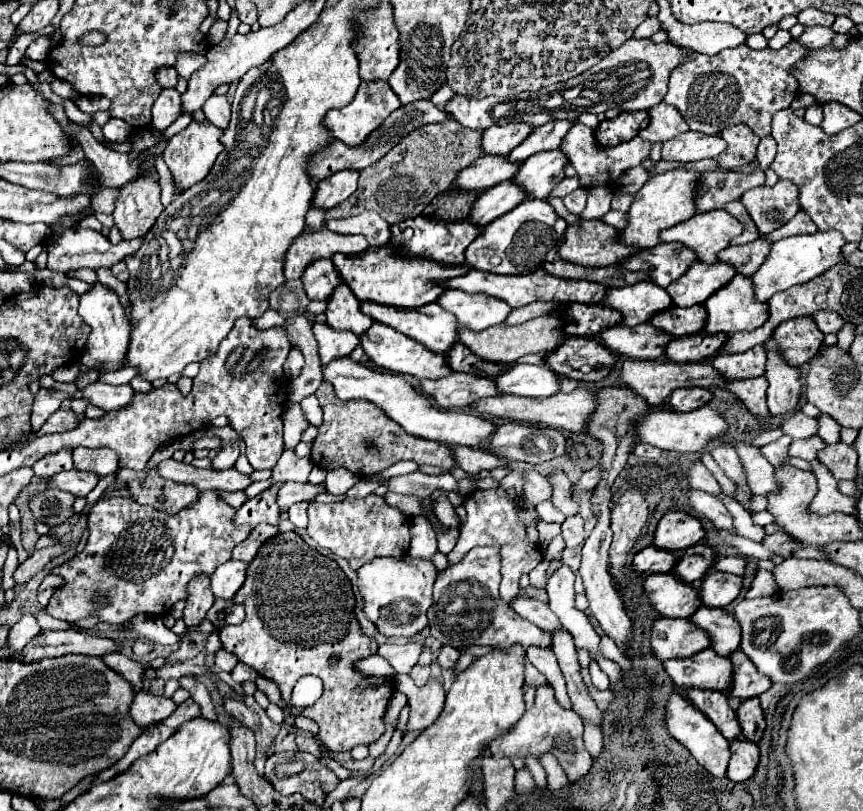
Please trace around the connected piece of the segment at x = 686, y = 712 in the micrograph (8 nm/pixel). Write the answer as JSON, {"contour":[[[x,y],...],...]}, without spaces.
{"contour":[[[676,692],[670,696],[670,702],[668,702],[666,726],[668,726],[670,736],[674,736],[678,742],[682,742],[690,750],[694,760],[698,764],[702,764],[712,776],[716,776],[716,778],[726,776],[726,768],[728,768],[728,760],[730,760],[730,742],[726,742],[726,738],[718,732],[718,728],[702,712],[698,712],[698,708],[690,706]]]}

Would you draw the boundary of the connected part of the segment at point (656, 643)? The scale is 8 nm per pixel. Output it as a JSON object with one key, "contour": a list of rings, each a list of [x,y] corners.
{"contour":[[[662,618],[652,628],[652,648],[656,658],[690,658],[712,644],[710,636],[690,620]]]}

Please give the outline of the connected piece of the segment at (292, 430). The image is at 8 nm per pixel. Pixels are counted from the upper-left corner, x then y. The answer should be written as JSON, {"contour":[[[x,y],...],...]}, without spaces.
{"contour":[[[288,404],[284,414],[282,414],[282,422],[284,422],[283,438],[284,443],[287,443],[287,449],[294,449],[302,432],[309,426],[309,421],[306,420],[300,404]]]}

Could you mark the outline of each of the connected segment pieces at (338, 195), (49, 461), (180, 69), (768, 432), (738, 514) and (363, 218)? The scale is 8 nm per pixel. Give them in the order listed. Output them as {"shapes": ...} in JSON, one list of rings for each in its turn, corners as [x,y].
{"shapes":[[[[340,170],[332,174],[330,178],[322,180],[318,184],[318,190],[314,194],[314,206],[318,208],[334,208],[336,204],[344,202],[348,196],[352,196],[358,188],[358,170]]],[[[60,450],[56,454],[48,454],[46,458],[40,458],[34,466],[34,474],[40,478],[50,478],[62,470],[70,470],[74,468],[72,464],[72,450]]],[[[182,53],[177,56],[175,66],[178,74],[189,80],[191,75],[206,63],[206,56],[194,53]]],[[[778,428],[764,429],[758,436],[752,438],[752,444],[754,444],[754,446],[766,446],[768,442],[774,442],[774,440],[778,440],[778,438],[783,435],[784,432]]],[[[722,494],[718,498],[726,504],[726,508],[730,510],[730,514],[734,516],[734,526],[736,526],[736,530],[738,530],[740,536],[750,538],[754,542],[762,542],[764,540],[764,536],[766,536],[764,528],[758,526],[758,524],[754,524],[752,518],[750,518],[750,514],[746,514],[746,510],[742,510],[742,506],[738,506],[738,502],[734,502],[734,498],[730,498],[726,494]]],[[[362,212],[358,216],[328,220],[326,228],[336,234],[362,234],[372,246],[382,246],[390,240],[390,224],[376,212]]]]}

